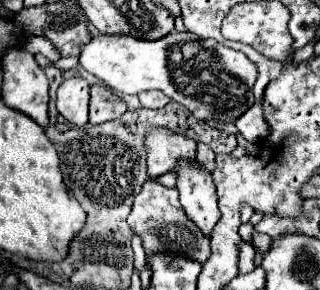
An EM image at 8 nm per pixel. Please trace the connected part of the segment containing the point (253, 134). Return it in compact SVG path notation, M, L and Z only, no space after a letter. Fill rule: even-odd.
M253 104L237 120L237 128L239 128L241 136L249 142L261 142L261 140L265 140L265 136L269 136L269 124L265 124L263 108L259 104Z

